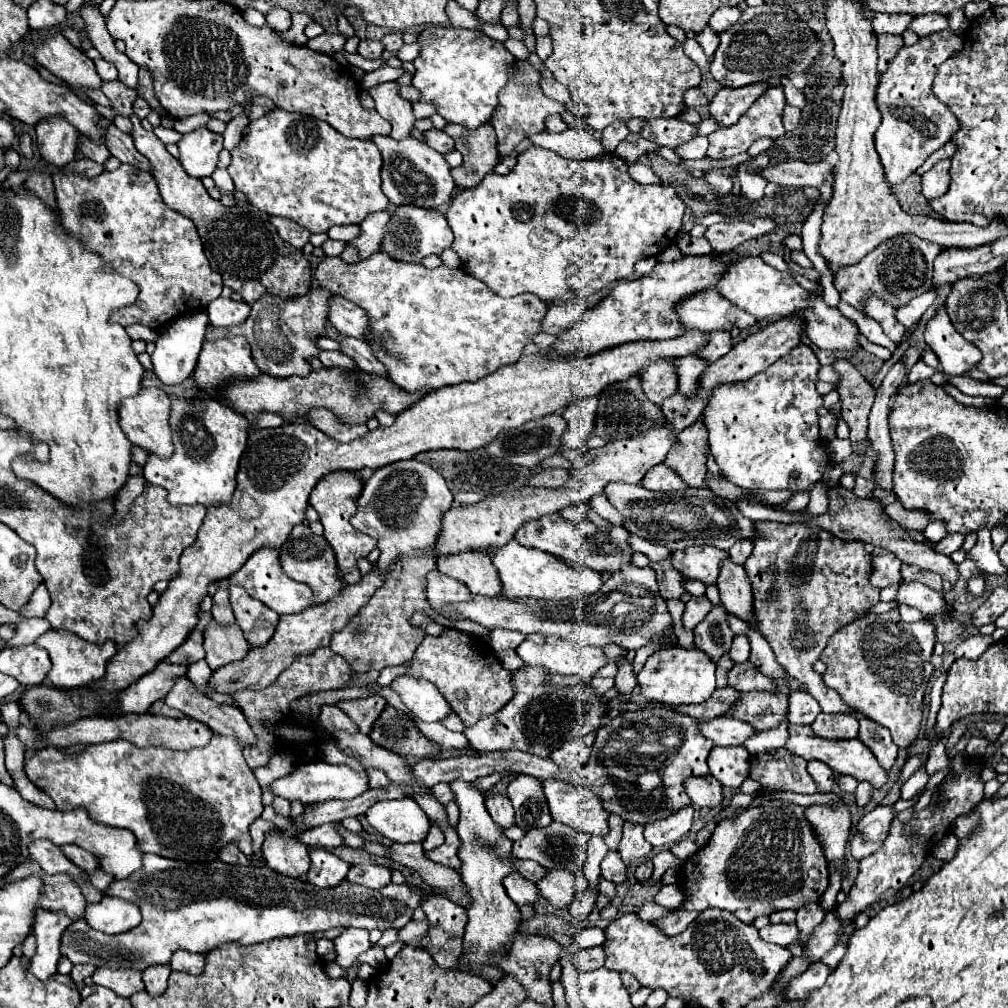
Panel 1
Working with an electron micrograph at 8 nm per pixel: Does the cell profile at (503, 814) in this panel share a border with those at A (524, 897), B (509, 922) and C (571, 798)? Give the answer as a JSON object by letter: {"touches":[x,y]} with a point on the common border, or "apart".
{"A":"apart","B":{"touches":[492,817]},"C":"apart"}

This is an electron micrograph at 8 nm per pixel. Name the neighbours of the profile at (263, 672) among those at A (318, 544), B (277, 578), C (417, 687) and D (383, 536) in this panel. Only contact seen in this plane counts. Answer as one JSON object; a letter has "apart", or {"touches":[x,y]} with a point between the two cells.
{"A":{"touches":[325,601]},"B":{"touches":[298,612]},"C":"apart","D":{"touches":[362,606]}}

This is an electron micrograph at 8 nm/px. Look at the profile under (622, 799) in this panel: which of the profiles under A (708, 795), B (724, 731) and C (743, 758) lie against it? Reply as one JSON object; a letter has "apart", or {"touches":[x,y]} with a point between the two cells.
{"A":{"touches":[684,788]},"B":{"touches":[704,735]},"C":{"touches":[707,761]}}

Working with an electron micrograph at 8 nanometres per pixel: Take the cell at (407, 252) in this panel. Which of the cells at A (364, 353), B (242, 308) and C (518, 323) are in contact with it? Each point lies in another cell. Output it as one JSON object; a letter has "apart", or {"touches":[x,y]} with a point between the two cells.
{"A":"apart","B":"apart","C":{"touches":[399,259]}}

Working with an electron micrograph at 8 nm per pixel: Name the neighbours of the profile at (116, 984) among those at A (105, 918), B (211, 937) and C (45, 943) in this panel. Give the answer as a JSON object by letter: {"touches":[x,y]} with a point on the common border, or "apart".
{"A":"apart","B":{"touches":[119,967]},"C":"apart"}

